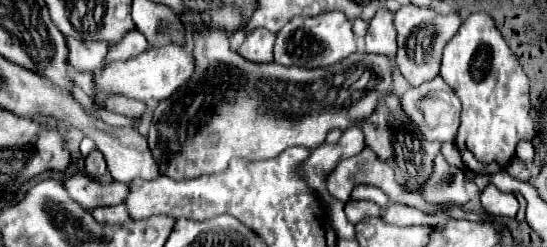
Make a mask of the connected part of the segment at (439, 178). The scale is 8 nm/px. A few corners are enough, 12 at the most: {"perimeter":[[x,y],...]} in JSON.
{"perimeter":[[434,160],[434,174],[422,188],[430,204],[464,206],[464,170]]}

